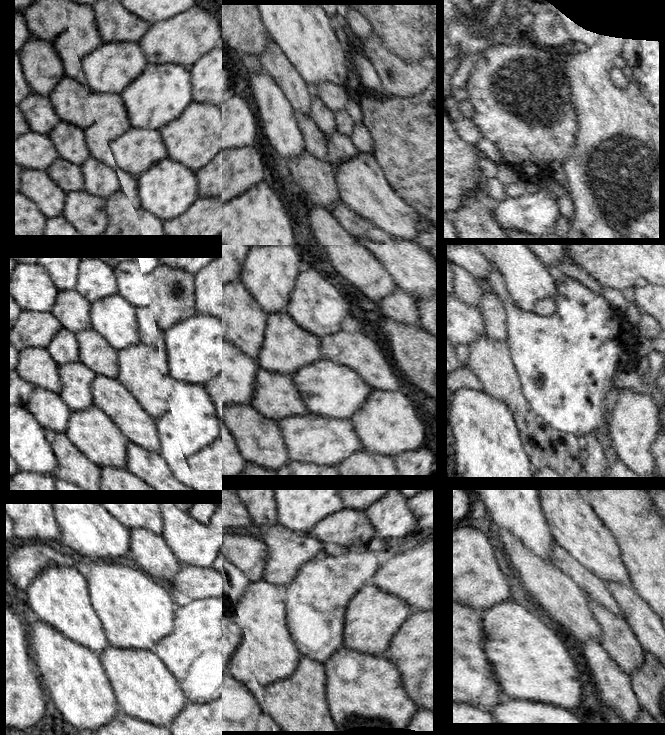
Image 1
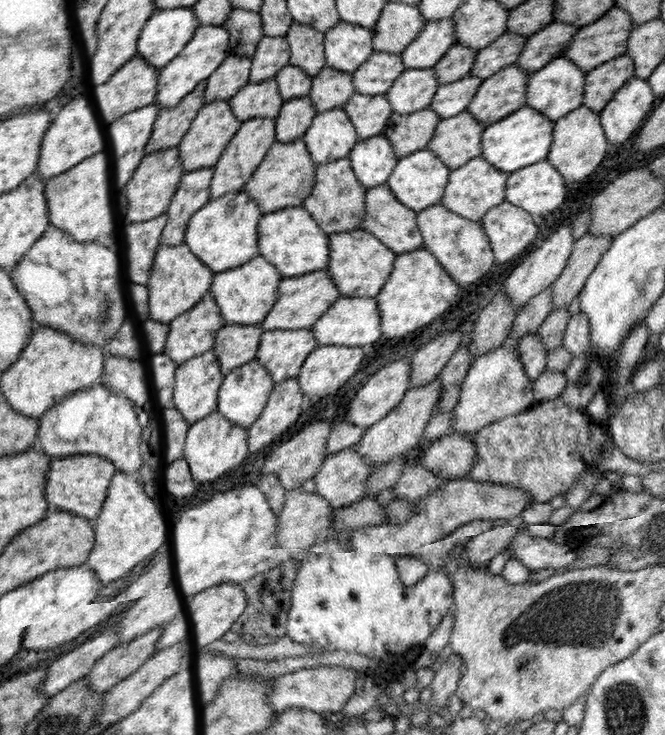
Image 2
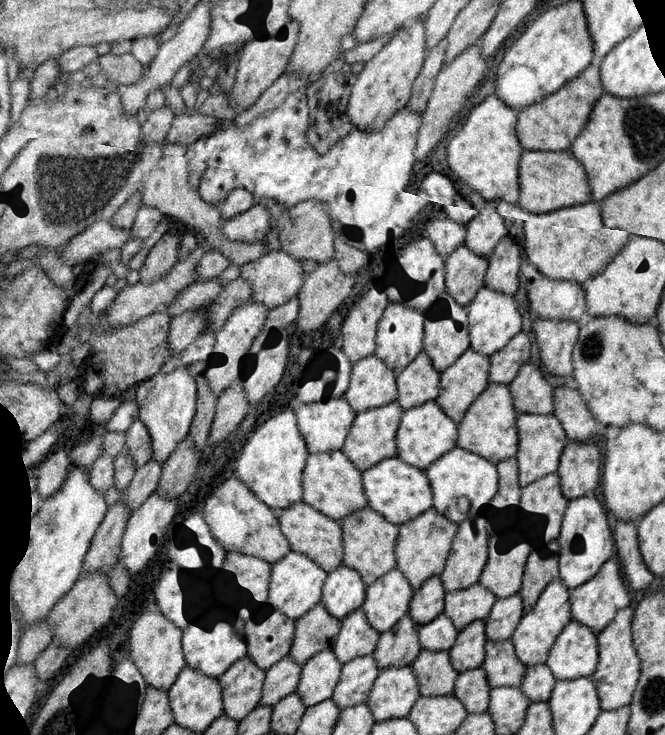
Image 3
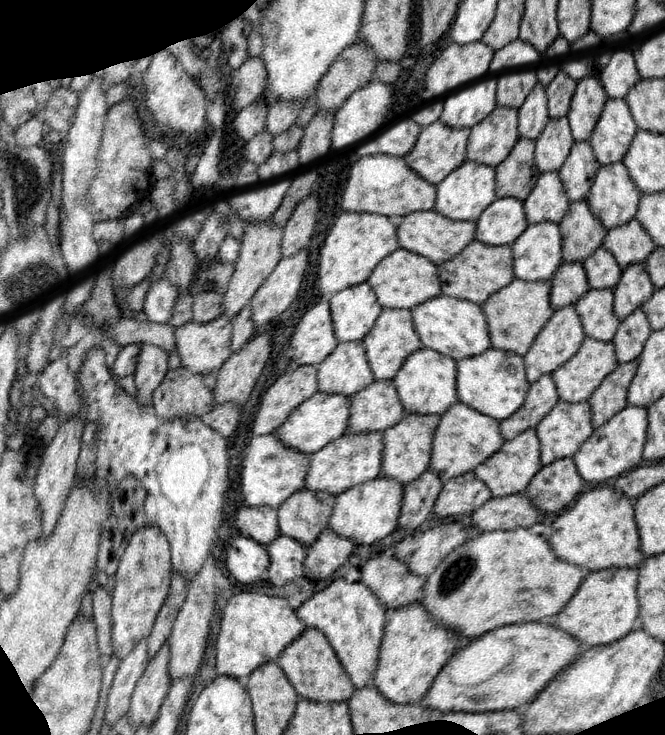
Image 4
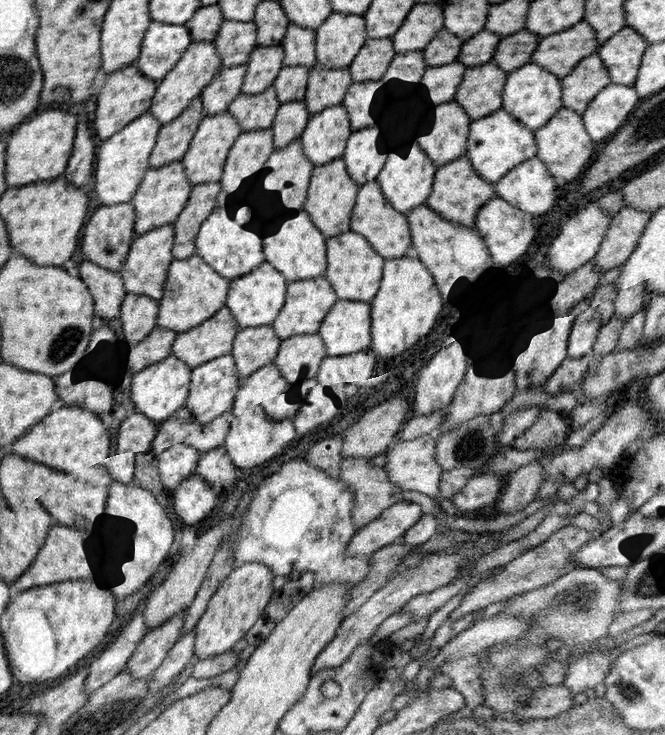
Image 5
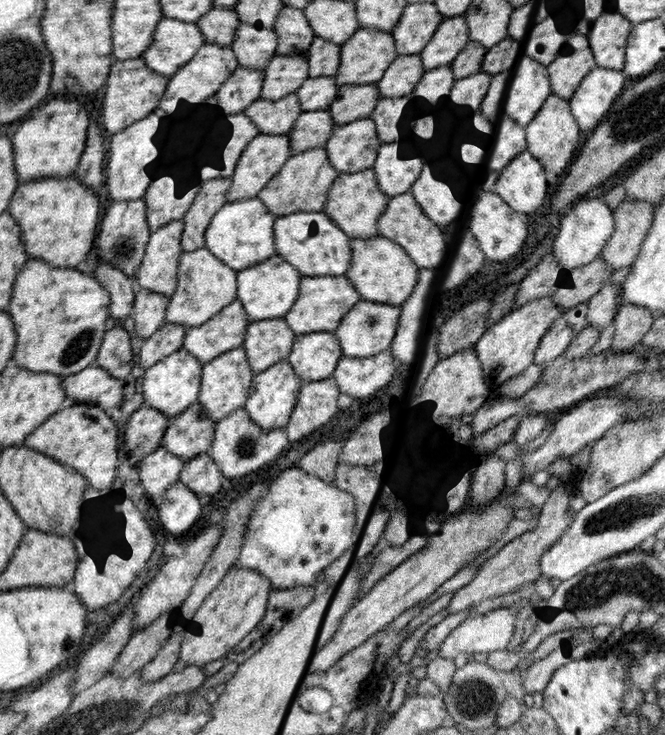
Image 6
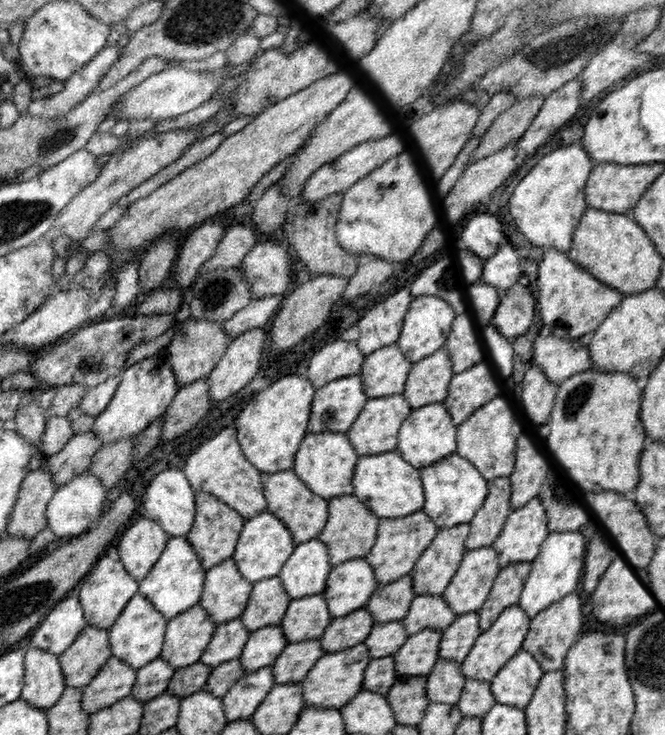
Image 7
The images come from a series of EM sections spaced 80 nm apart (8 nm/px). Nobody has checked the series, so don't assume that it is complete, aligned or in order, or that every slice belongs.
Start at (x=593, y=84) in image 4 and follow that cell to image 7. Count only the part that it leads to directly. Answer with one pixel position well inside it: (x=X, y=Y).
(x=240, y=702)

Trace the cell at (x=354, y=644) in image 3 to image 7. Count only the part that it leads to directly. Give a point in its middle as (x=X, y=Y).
(x=306, y=618)

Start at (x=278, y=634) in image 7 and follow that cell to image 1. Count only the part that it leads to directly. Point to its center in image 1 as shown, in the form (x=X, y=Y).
(x=87, y=212)

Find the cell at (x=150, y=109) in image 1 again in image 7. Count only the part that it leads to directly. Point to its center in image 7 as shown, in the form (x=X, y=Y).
(x=175, y=582)

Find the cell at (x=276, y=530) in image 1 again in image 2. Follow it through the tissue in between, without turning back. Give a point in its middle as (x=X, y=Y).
(x=135, y=380)

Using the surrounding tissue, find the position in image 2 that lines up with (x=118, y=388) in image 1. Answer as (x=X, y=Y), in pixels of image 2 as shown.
(x=271, y=143)

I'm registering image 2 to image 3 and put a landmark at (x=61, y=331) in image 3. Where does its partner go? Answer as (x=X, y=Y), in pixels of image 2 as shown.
(x=598, y=496)

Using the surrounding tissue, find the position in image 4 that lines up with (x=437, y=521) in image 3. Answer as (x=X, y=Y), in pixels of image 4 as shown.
(x=504, y=334)

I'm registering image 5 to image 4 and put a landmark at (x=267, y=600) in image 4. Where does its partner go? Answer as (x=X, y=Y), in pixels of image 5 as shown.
(x=156, y=502)

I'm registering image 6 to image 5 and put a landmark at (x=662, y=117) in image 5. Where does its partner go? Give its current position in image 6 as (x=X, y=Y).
(x=655, y=103)

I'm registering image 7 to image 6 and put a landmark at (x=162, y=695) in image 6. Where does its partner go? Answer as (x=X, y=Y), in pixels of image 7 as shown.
(x=504, y=67)

